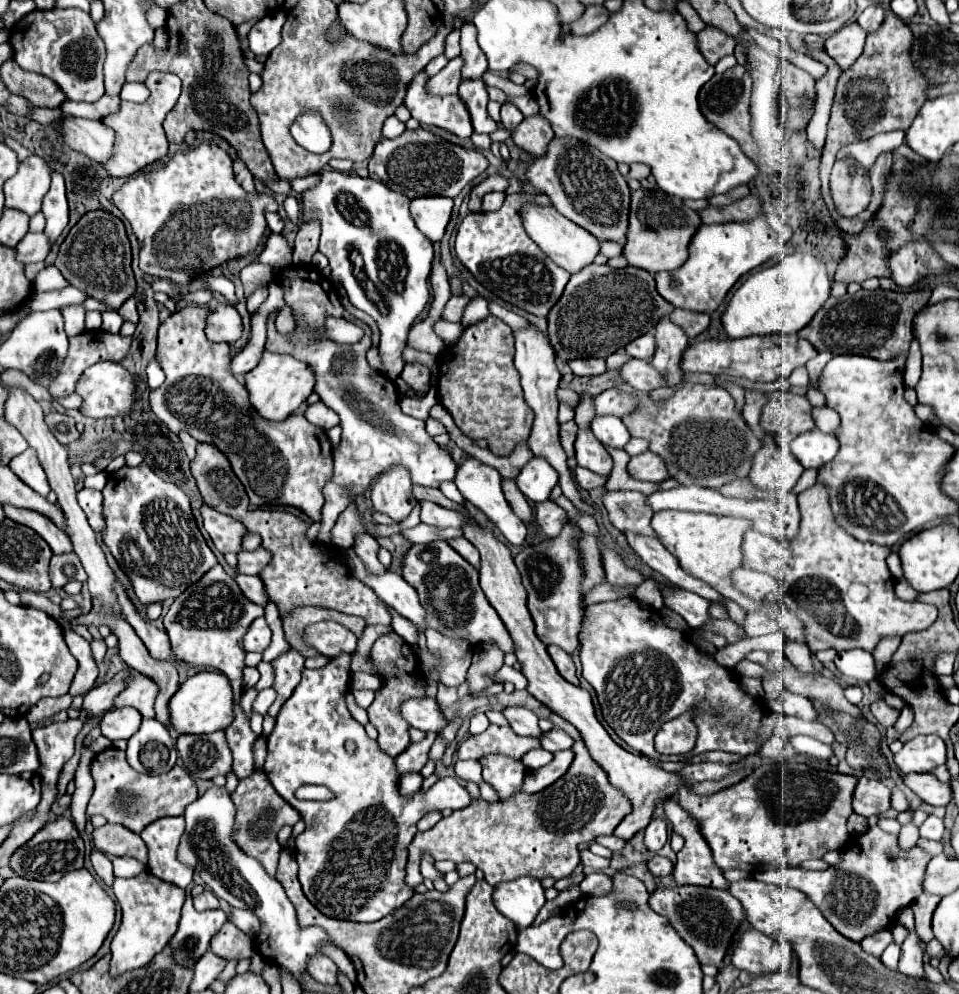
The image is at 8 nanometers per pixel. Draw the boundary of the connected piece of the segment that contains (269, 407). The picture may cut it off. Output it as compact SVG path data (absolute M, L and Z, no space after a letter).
M265 351L259 365L245 375L245 389L253 409L269 421L285 421L311 393L313 393L313 373L309 367L291 355L275 355Z

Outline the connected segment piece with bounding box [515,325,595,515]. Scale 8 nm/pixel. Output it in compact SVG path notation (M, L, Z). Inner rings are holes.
M527 327L527 329L521 329L519 333L515 333L515 347L517 347L517 353L515 353L515 367L521 375L521 387L525 391L525 401L527 405L535 411L535 423L533 423L533 429L531 429L531 435L529 435L529 447L535 455L543 455L559 473L559 485L563 489L563 495L585 515L593 515L595 509L593 505L585 503L581 493L579 493L579 487L577 483L573 481L573 471L569 469L567 465L567 457L565 457L565 451L561 449L561 443L559 443L559 421L557 421L557 407L559 407L559 399L557 399L557 387L559 387L559 371L557 371L557 365L555 365L555 353L547 341L547 337L535 327Z

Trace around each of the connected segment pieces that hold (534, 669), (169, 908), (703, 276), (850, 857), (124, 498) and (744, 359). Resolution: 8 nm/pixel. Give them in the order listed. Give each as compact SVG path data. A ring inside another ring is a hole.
M467 525L463 535L481 553L481 569L479 569L479 573L481 573L481 589L485 591L485 597L495 607L495 611L499 613L501 621L505 623L511 639L515 641L515 655L517 655L517 661L521 663L521 673L529 681L527 691L537 701L541 701L545 707L549 707L553 713L557 713L559 717L569 721L581 733L581 739L585 741L585 747L589 749L589 755L593 757L593 761L607 773L609 781L629 799L633 809L617 825L617 829L613 831L615 837L629 841L637 831L645 829L649 825L651 817L653 817L655 805L665 801L665 799L675 797L677 789L681 789L681 785L689 787L697 795L711 795L711 793L717 793L721 789L727 789L729 785L739 783L741 779L745 779L745 775L749 775L749 773L737 773L737 777L729 777L729 781L721 781L721 785L713 785L713 781L701 781L701 785L689 785L689 781L685 781L679 773L669 773L669 771L653 765L645 755L633 755L633 753L625 751L623 747L619 747L609 737L609 733L603 729L603 725L597 721L589 691L567 683L557 673L557 667L553 665L553 661L551 661L551 657L547 653L547 645L541 643L539 637L535 635L535 625L533 625L533 619L531 619L529 609L527 609L527 593L525 593L525 587L521 585L521 577L517 573L517 567L513 563L509 547L503 545L501 541L497 541L493 537L493 533L489 529L483 529L483 527L477 529L475 525Z
M149 871L131 877L131 879L115 879L113 893L121 905L123 921L117 935L111 941L111 977L119 977L125 971L133 971L151 963L151 959L163 951L163 947L171 941L177 931L181 907L185 901L185 891L177 889L177 885L169 885L153 877Z
M765 215L743 223L731 221L719 225L701 225L691 239L689 259L675 271L655 273L657 291L673 307L713 313L723 303L727 291L737 283L741 275L763 265L781 251L781 245L777 241L777 233L769 227ZM671 277L679 281L677 287L671 287Z
M877 825L867 829L865 835L857 837L839 851L841 861L835 867L825 871L805 871L801 867L789 869L769 869L757 873L755 877L765 883L775 883L779 887L793 887L803 891L825 919L847 939L861 941L867 935L873 935L881 929L887 929L899 909L911 905L923 893L923 877L931 855L921 847L901 849L897 835L881 831ZM891 851L895 859L889 859L885 853Z
M145 463L137 467L125 465L107 475L107 485L103 489L103 519L103 541L119 567L129 575L137 597L145 605L165 601L167 597L179 597L189 585L217 565L213 551L197 529L189 497L177 485L157 477Z
M755 335L743 339L727 339L727 341L697 341L695 345L687 347L683 353L681 367L691 373L711 373L711 375L733 375L733 377L747 377L751 381L775 381L779 377L789 377L793 369L805 365L813 359L817 351L809 341L797 335Z

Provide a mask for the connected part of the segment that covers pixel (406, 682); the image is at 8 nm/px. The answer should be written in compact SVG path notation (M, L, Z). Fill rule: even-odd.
M391 632L389 635L381 635L371 649L371 657L375 667L379 669L379 675L383 677L383 687L375 693L375 701L369 705L369 721L371 725L375 725L375 729L379 731L377 743L379 747L391 755L397 757L401 751L405 751L405 747L409 745L409 723L401 717L399 713L399 705L409 699L409 697L423 697L423 689L419 687L419 679L423 677L419 673L419 661L413 653L411 647L405 647L405 639L399 637L397 633Z

